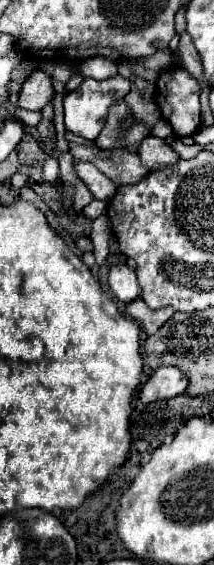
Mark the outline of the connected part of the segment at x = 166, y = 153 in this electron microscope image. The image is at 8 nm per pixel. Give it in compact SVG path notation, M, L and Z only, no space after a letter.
M147 136L143 138L141 146L139 146L139 158L141 158L141 164L151 172L151 170L161 170L165 166L171 166L177 162L177 154L175 150L165 144L161 138L157 136Z

